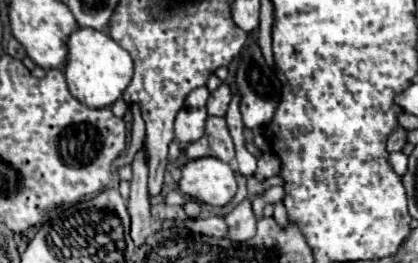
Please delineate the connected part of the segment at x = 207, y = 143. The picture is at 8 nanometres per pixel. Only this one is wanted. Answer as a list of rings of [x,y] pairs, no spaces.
[[[210,116],[206,120],[204,136],[200,140],[188,144],[186,156],[188,156],[188,160],[214,156],[214,158],[218,158],[222,162],[230,162],[234,158],[234,144],[232,144],[232,138],[228,134],[226,120]]]

